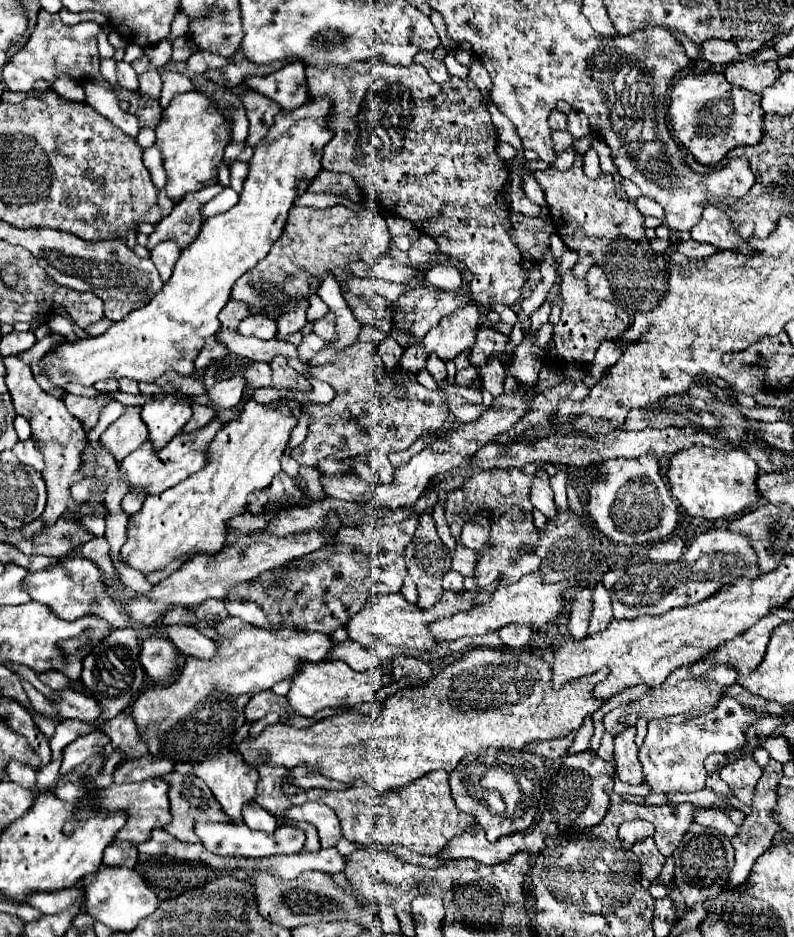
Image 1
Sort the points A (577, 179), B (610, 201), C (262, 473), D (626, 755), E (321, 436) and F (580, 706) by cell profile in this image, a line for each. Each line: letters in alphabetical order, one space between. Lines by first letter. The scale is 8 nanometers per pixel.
A B
C
D
E
F

